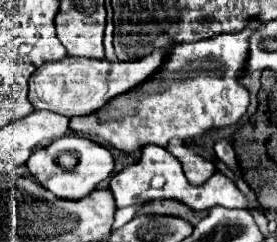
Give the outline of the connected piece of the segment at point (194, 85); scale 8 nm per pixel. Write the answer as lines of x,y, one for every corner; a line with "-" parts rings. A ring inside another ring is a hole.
251,18
249,24
237,34
219,34
191,44
175,44
165,56
163,66
153,76
149,76
143,84
111,98
105,108
99,108
97,112
91,112
87,116
75,116
69,124
71,132
83,138
95,136
95,140
107,142
113,150
119,150
123,154
135,154
149,144
167,148
173,138
179,138
183,142
199,140
213,130
237,124
249,106
249,90
241,80
249,60
249,38
259,30
259,26
261,22
257,18

